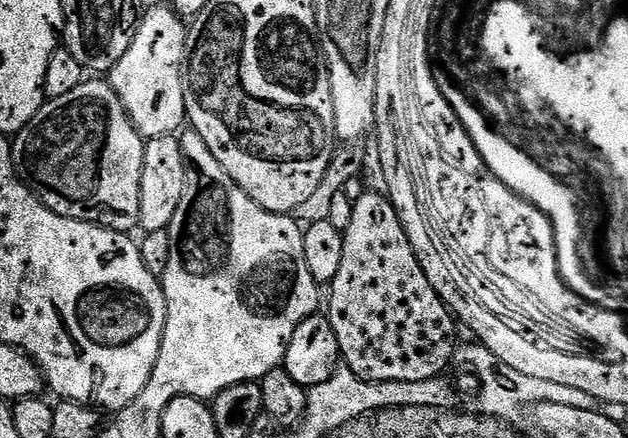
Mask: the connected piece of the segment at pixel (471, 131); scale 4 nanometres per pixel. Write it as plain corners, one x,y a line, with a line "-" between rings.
444,92
443,96
448,104
455,109
456,116
463,122
464,128
467,130
468,136
474,142
479,155
482,157
481,165
490,169
489,173
493,177
499,178
503,184
510,190
520,188
520,191
526,192
526,201
531,202
540,213
546,215
550,222
554,225
554,247
558,249
558,270
562,276
563,281
580,297
589,302
594,303
598,307
604,304
610,304
608,300
604,300
604,294
592,290
590,286
586,286
586,282
582,284
582,278
578,276
578,266
576,266
576,258
572,254
574,250
574,238
576,238
576,218
572,214
572,204
568,194
552,180
548,180
548,176
540,170
536,170
522,154
518,154
514,148
510,148
506,142
502,142
500,138
492,136
488,130
484,130
484,124
480,120
480,116
468,108
468,104
460,104
458,100
454,100
456,92

